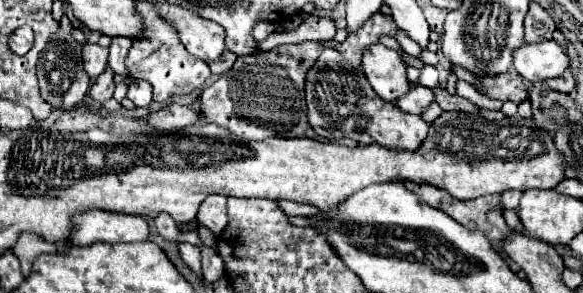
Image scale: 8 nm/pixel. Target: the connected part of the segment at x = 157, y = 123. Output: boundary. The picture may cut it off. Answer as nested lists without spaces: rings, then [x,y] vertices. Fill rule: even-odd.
[[[169,103],[157,111],[149,113],[149,127],[153,129],[161,129],[161,131],[175,131],[175,129],[183,129],[187,125],[193,125],[199,121],[199,109],[195,107],[187,107],[187,105],[179,105],[179,103]]]

